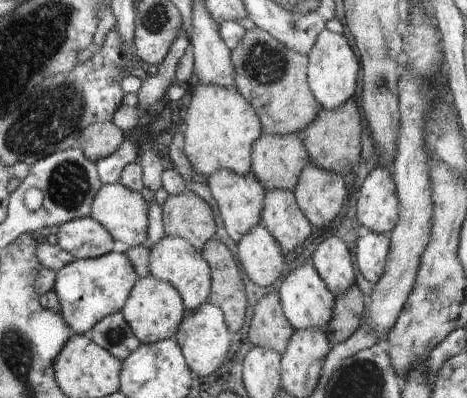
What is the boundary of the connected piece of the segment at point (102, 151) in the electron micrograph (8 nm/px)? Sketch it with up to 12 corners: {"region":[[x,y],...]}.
{"region":[[112,122],[82,130],[78,145],[96,164],[112,156],[123,132]]}

